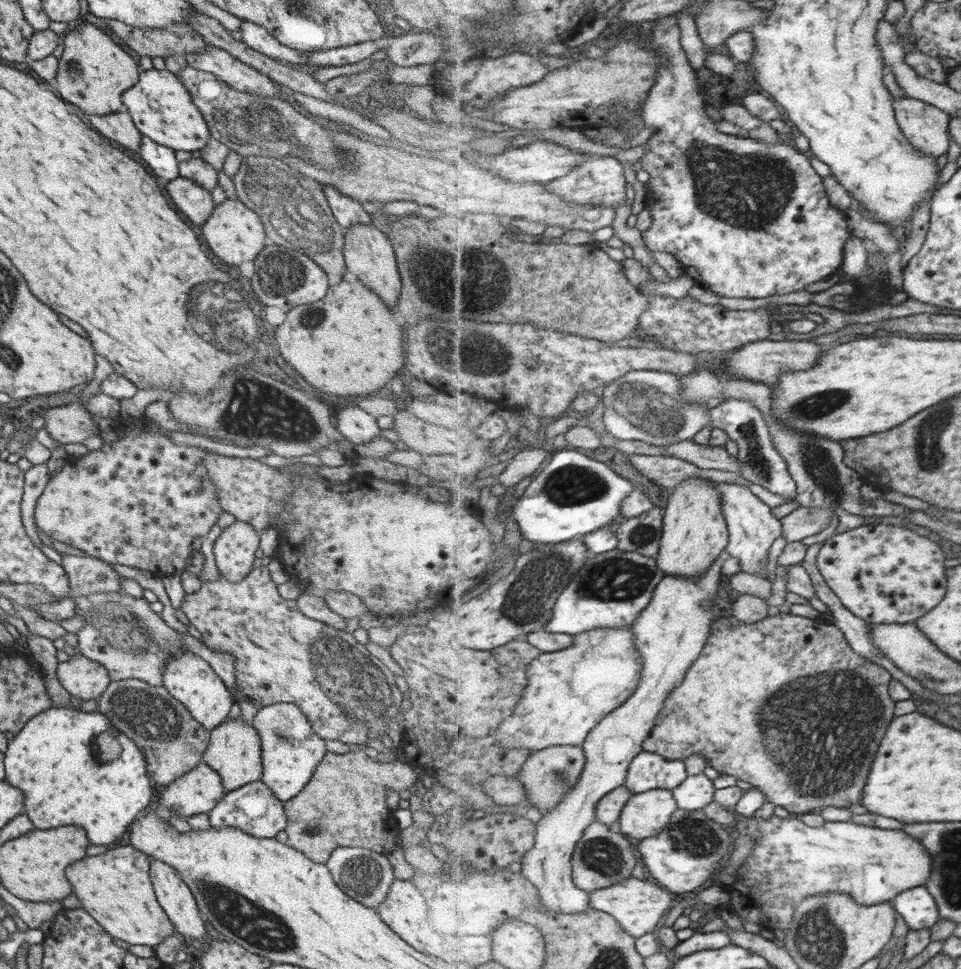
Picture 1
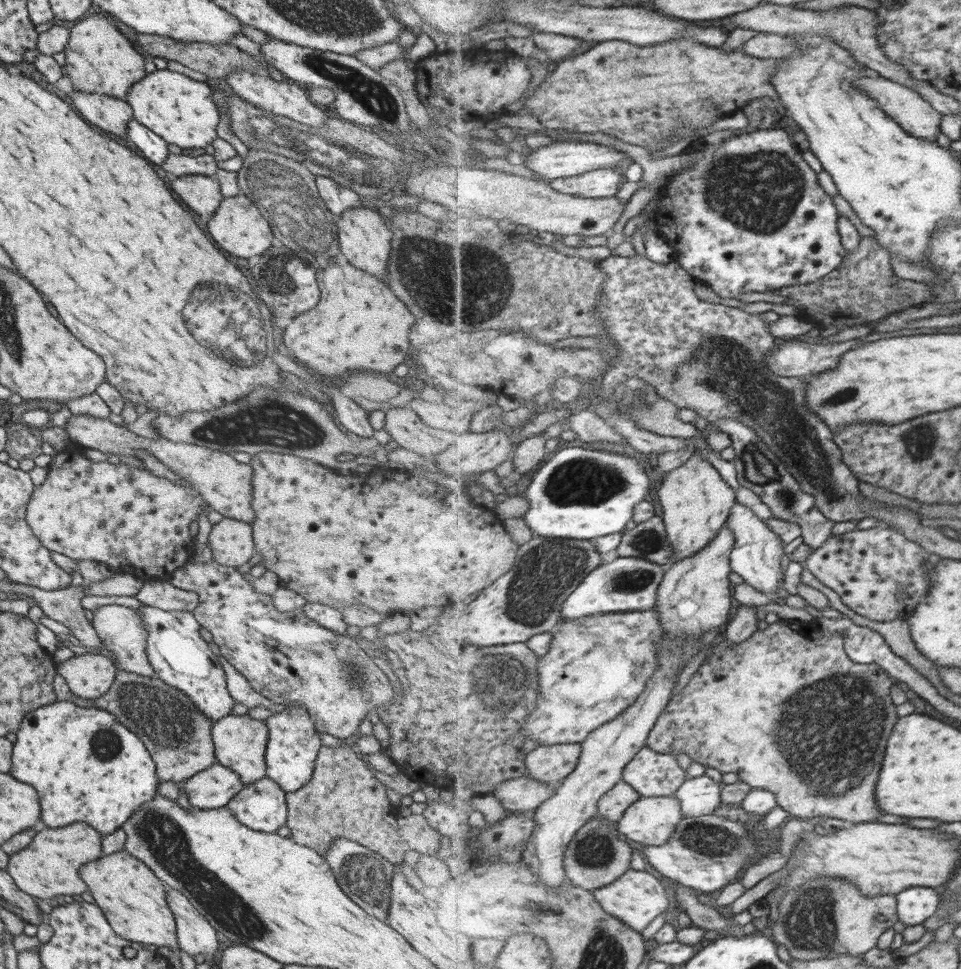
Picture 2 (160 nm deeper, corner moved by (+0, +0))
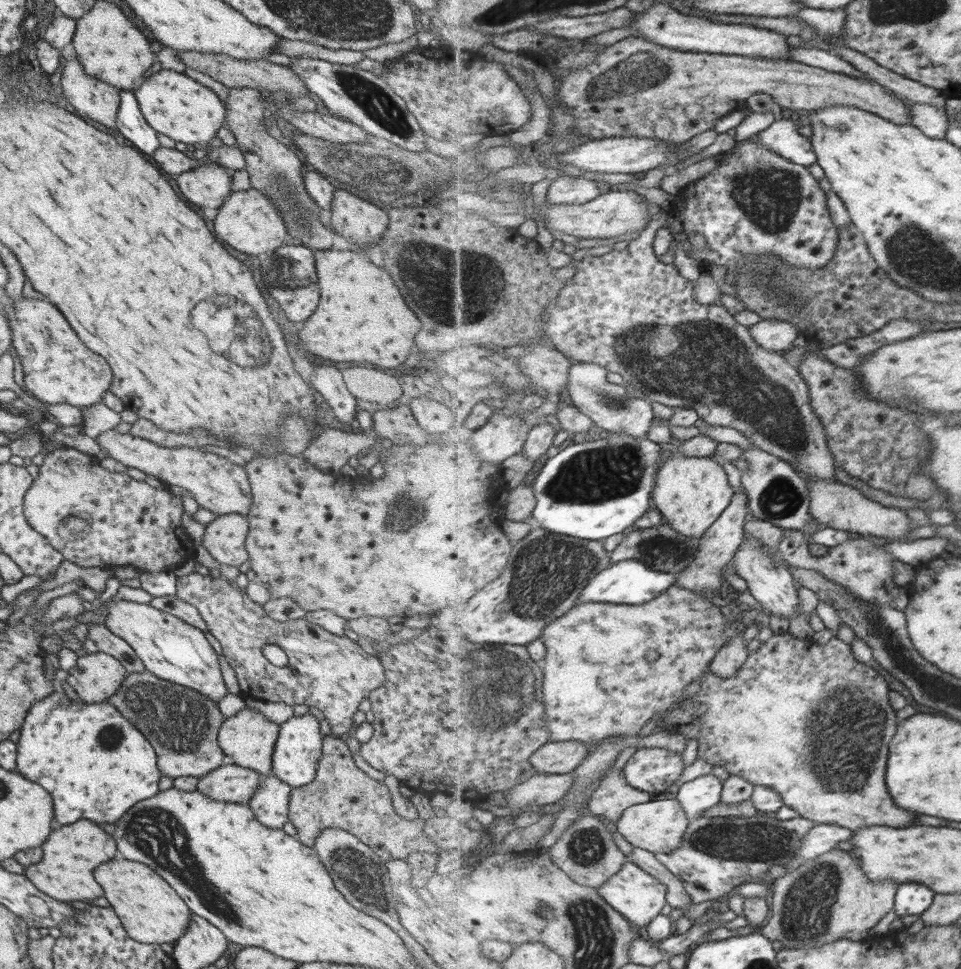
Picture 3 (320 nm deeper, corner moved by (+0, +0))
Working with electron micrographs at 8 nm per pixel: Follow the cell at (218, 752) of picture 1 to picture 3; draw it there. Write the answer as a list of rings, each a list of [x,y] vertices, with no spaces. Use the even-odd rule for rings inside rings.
[[[243,707],[221,723],[217,733],[217,742],[228,762],[254,770],[263,777],[270,774],[271,757],[279,727],[277,723],[269,721],[255,709]]]

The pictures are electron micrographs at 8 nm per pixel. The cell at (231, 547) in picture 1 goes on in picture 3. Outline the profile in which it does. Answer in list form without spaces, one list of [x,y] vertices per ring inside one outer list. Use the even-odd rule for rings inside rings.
[[[237,513],[216,515],[205,525],[201,544],[217,563],[239,566],[248,559],[244,547],[248,519]]]

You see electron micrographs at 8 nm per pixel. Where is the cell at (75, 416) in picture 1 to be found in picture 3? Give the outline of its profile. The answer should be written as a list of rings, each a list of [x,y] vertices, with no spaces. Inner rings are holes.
[[[107,430],[93,440],[104,448],[109,457],[124,467],[137,468],[146,475],[157,478],[165,486],[178,486],[187,491],[199,507],[215,515],[237,513],[247,515],[251,504],[251,492],[244,467],[231,463],[226,458],[199,449],[177,446],[167,448],[129,433],[117,434]]]

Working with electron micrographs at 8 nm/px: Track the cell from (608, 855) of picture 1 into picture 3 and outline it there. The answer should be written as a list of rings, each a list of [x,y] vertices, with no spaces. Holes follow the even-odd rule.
[[[587,813],[579,817],[569,830],[561,836],[549,854],[556,866],[559,866],[570,878],[581,883],[599,888],[607,882],[611,876],[615,876],[621,868],[629,862],[629,859],[619,846],[613,842],[613,830],[611,824],[601,816]]]

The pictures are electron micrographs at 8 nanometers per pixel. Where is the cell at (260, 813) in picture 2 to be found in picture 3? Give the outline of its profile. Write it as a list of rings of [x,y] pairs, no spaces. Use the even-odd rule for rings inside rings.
[[[272,774],[263,776],[246,805],[262,825],[281,829],[287,820],[290,789]]]

